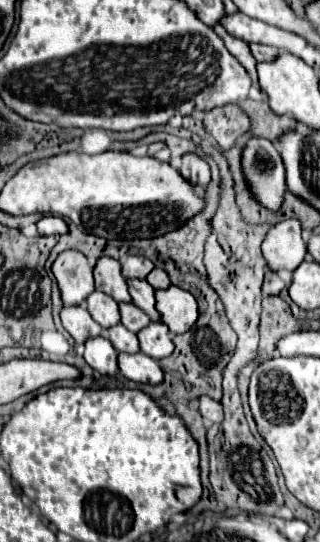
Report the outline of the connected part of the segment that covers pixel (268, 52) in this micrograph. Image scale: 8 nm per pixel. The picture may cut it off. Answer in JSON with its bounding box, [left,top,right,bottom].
[250,44,278,62]

